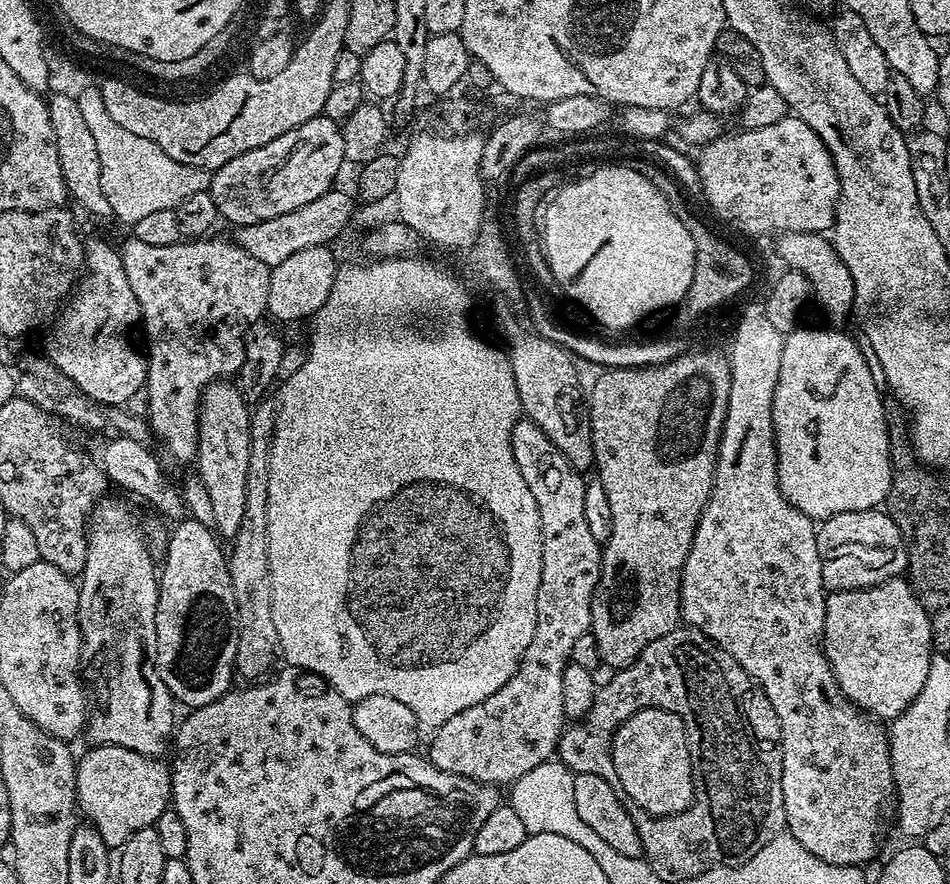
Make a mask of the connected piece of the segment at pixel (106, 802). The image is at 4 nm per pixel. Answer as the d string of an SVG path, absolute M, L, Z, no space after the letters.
M97 744L89 747L89 752L79 757L76 766L76 802L79 811L82 813L89 825L96 829L97 834L102 838L102 842L109 848L109 850L119 850L124 843L130 838L130 834L134 834L143 828L151 828L156 823L156 819L162 815L163 812L169 811L170 801L172 798L172 773L169 765L163 759L157 758L146 752L135 752L126 746L118 746L117 744Z

